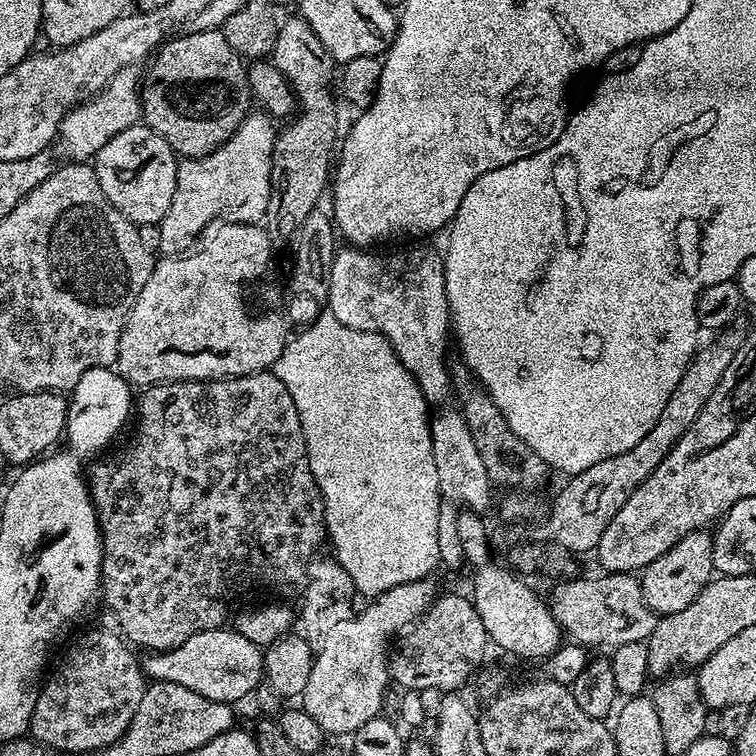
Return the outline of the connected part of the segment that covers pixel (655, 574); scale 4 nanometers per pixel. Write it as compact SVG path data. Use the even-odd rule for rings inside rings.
M697 530L686 534L686 538L674 542L674 546L670 546L670 550L662 554L662 558L654 558L650 566L642 569L638 579L642 598L649 611L661 617L678 614L678 610L690 606L690 602L698 598L700 591L707 586L713 576L712 537L707 531Z

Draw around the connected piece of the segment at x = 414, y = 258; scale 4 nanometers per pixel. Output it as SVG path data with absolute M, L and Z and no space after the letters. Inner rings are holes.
M344 246L336 253L330 270L327 311L344 328L362 330L384 336L396 352L397 358L412 373L429 405L436 406L450 396L449 365L444 365L444 347L450 344L450 317L444 262L439 251L432 248L408 248L405 252L376 252L355 246Z

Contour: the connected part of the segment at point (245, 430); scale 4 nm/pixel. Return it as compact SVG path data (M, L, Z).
M275 371L226 376L222 380L173 380L166 384L153 384L141 392L144 393L141 396L139 393L134 404L136 429L132 432L132 441L121 452L97 459L91 465L92 472L90 468L86 479L88 494L96 511L96 521L100 523L102 600L104 596L105 606L116 615L121 628L119 631L129 645L137 649L144 648L148 652L169 652L182 646L182 642L186 642L186 638L194 634L225 627L228 603L251 588L273 588L280 598L288 598L284 596L292 596L295 592L296 596L305 586L308 564L321 551L320 543L325 543L326 540L324 503L310 470L306 438L302 434L302 422L298 418L294 398L290 398L290 390L282 386Z

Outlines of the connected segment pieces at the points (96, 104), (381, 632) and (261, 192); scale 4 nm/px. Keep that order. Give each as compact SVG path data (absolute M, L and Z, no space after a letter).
M129 66L123 68L101 92L88 97L74 108L69 108L60 124L58 144L69 152L71 159L76 162L88 162L96 157L98 150L114 138L122 130L134 126L138 122L138 72Z
M432 578L415 580L379 593L377 600L370 601L364 609L361 607L348 621L323 633L302 695L302 707L329 737L351 737L370 718L385 711L384 695L390 685L388 636L403 633L427 612L438 595L434 581Z
M263 111L245 116L238 130L210 154L184 158L176 166L176 189L170 210L160 220L164 256L179 256L207 224L254 224L263 221L270 202L270 174L277 129Z

